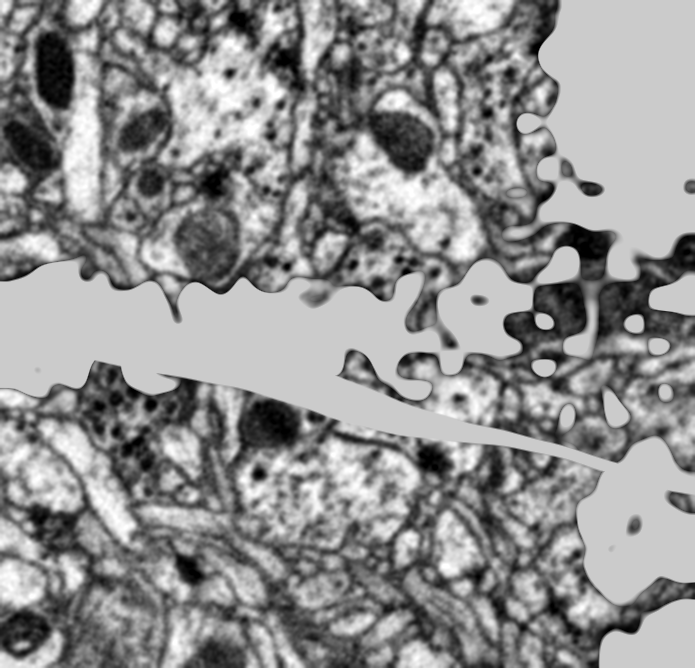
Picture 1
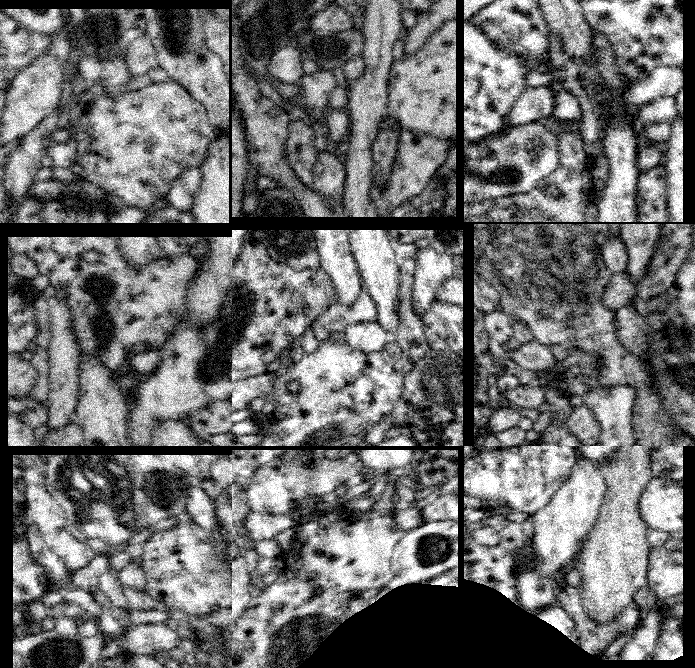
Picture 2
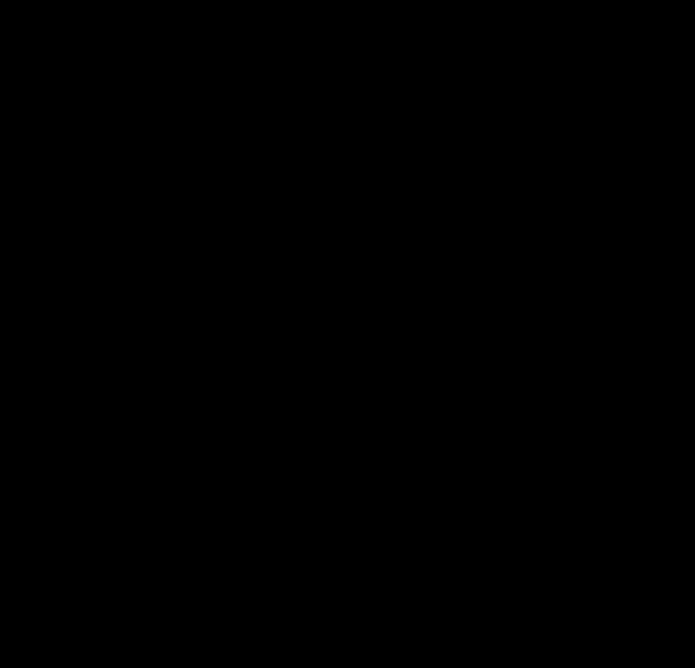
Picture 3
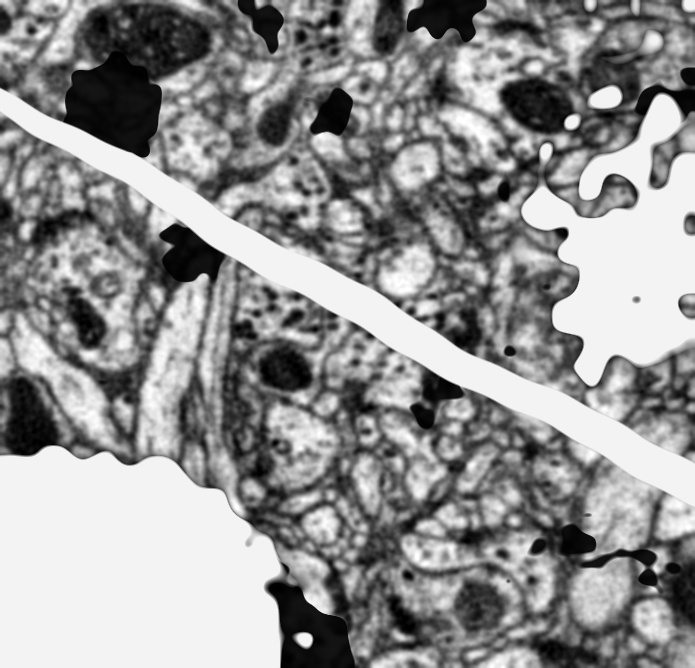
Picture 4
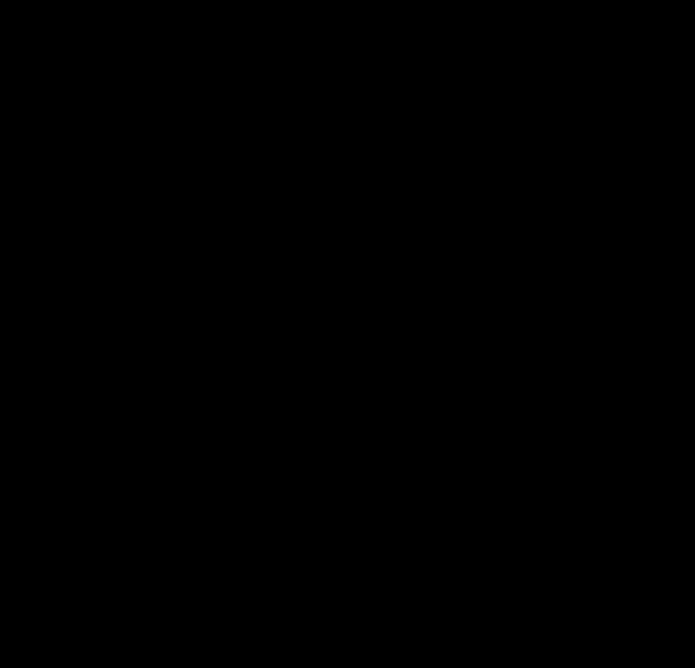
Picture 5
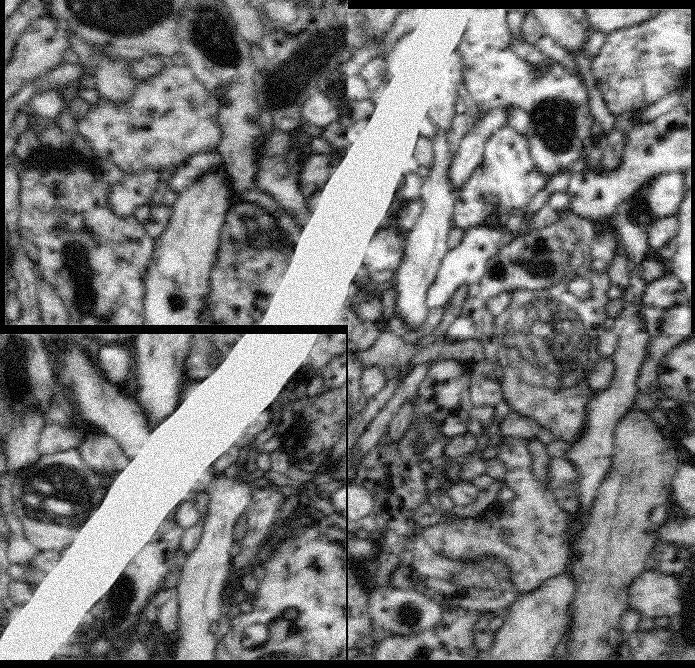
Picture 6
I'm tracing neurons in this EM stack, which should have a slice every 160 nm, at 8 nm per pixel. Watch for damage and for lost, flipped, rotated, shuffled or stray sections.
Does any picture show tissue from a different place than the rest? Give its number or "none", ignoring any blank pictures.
none

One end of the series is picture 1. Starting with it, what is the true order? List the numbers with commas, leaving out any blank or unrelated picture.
1, 4, 6, 2

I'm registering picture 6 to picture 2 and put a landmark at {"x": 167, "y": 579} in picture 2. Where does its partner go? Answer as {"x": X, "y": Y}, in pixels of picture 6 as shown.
{"x": 150, "y": 607}

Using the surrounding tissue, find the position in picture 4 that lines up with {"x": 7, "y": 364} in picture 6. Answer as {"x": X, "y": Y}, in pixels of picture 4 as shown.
{"x": 16, "y": 391}

